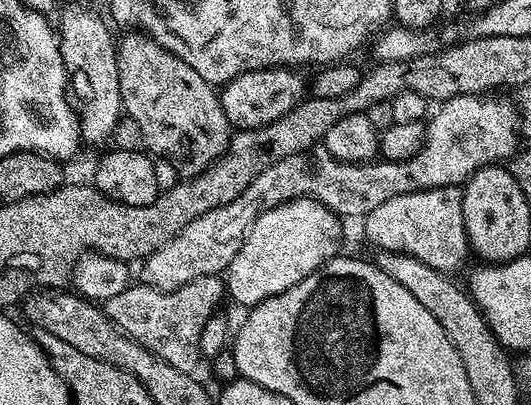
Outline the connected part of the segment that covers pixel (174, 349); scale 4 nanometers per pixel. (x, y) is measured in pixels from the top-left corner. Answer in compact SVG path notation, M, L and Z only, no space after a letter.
M206 276L197 278L185 286L181 286L172 292L162 292L156 288L150 288L148 284L135 282L121 294L105 301L105 311L107 316L122 332L129 338L133 338L141 346L145 346L154 356L161 357L169 366L173 366L182 372L194 373L195 367L201 361L199 343L201 342L201 330L205 330L205 322L220 311L219 303L225 300L225 284L219 276Z

